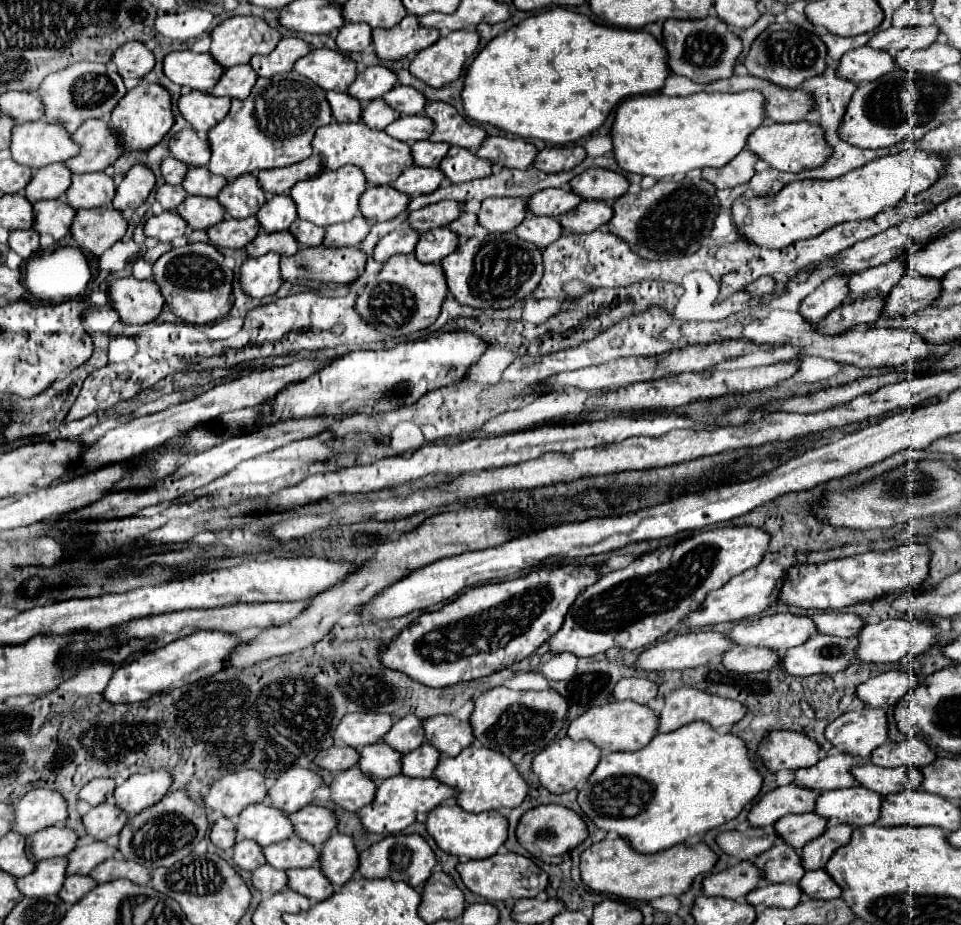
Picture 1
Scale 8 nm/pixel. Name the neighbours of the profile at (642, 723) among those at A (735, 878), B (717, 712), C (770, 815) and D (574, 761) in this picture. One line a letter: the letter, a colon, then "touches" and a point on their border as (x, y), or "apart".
A: apart
B: touches (658, 723)
C: apart
D: touches (586, 741)

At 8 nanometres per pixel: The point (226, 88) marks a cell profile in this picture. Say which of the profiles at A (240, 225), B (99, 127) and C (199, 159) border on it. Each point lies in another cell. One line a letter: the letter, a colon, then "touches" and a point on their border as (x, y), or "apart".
A: apart
B: apart
C: apart

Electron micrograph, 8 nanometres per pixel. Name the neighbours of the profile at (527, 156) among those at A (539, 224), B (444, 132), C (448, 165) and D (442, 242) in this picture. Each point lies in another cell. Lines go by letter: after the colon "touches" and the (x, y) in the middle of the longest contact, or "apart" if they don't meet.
A: apart
B: touches (480, 144)
C: touches (485, 159)
D: apart

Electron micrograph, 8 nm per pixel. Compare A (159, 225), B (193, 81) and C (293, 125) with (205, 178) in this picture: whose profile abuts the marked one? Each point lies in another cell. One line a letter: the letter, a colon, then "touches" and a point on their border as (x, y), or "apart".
A: apart
B: apart
C: touches (216, 174)

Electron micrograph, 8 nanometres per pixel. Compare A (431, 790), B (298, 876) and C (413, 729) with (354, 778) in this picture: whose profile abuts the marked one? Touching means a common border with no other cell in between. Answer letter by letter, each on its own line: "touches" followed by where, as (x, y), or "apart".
A: touches (369, 802)
B: apart
C: apart

